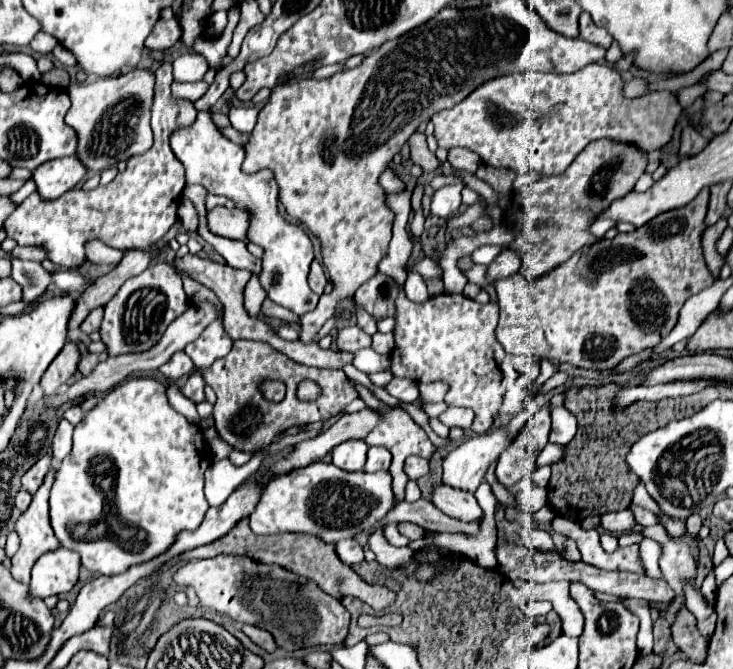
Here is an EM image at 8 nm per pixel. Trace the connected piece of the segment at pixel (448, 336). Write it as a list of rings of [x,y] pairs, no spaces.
[[[398,294],[394,320],[392,332],[396,346],[392,350],[392,372],[414,382],[446,382],[450,390],[444,402],[474,410],[470,430],[474,434],[486,434],[506,392],[500,372],[504,350],[494,338],[498,306],[494,302],[482,306],[462,294],[440,294],[416,304],[404,294]]]

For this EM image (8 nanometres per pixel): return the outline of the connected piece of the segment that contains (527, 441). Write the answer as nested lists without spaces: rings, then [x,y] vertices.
[[[540,408],[518,432],[516,440],[498,458],[496,476],[504,486],[514,486],[530,468],[534,468],[536,456],[548,444],[550,434],[550,408]]]

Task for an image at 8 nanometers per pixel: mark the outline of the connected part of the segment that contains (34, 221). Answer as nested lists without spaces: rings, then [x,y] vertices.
[[[160,64],[156,70],[156,86],[154,86],[154,100],[152,100],[152,132],[154,132],[154,146],[140,156],[130,156],[126,162],[126,170],[120,172],[108,186],[100,186],[92,192],[84,190],[70,190],[68,194],[52,200],[42,202],[38,194],[28,196],[4,222],[4,230],[14,238],[20,246],[40,246],[46,250],[48,258],[54,264],[60,264],[62,268],[80,266],[84,262],[84,242],[98,238],[104,244],[112,244],[118,250],[132,250],[132,248],[150,248],[156,240],[160,240],[176,222],[176,206],[180,202],[182,190],[186,186],[184,182],[184,166],[178,162],[178,158],[170,150],[170,136],[178,128],[186,128],[196,120],[196,108],[188,100],[176,102],[170,94],[172,84],[172,64]]]

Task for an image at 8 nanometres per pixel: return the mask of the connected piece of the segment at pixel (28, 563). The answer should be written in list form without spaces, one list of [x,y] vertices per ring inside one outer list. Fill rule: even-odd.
[[[50,470],[50,474],[44,478],[44,484],[34,494],[30,508],[18,518],[14,530],[20,538],[20,548],[12,556],[10,574],[22,582],[30,582],[30,570],[36,564],[36,560],[58,548],[58,540],[50,528],[50,516],[48,516],[48,492],[52,486],[56,470]]]

